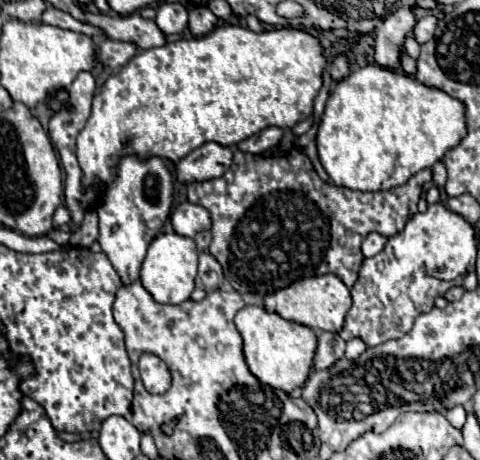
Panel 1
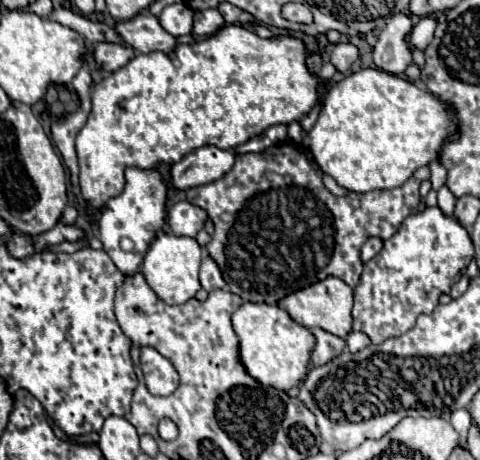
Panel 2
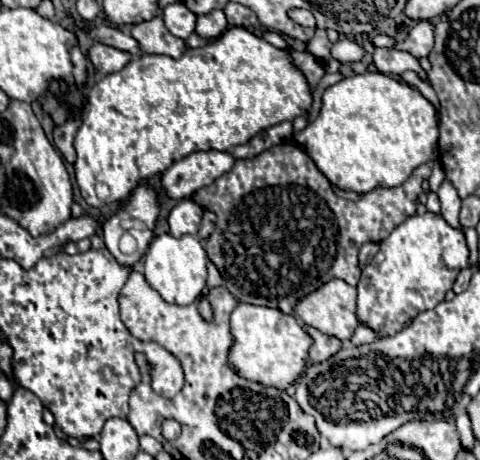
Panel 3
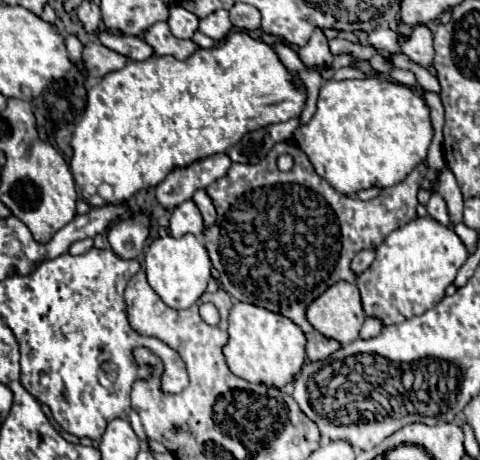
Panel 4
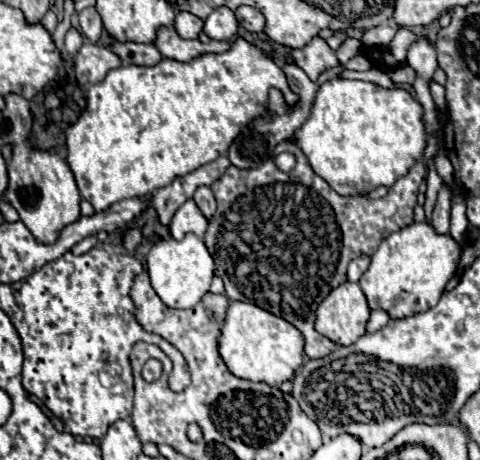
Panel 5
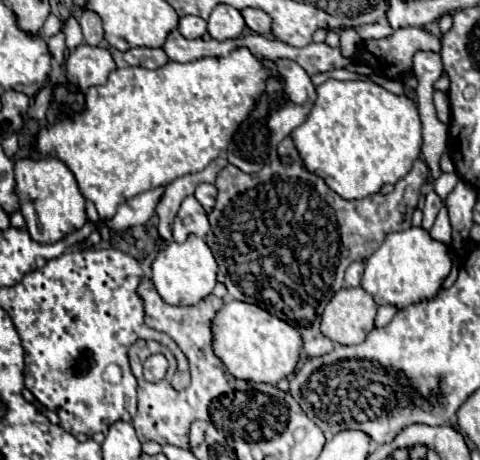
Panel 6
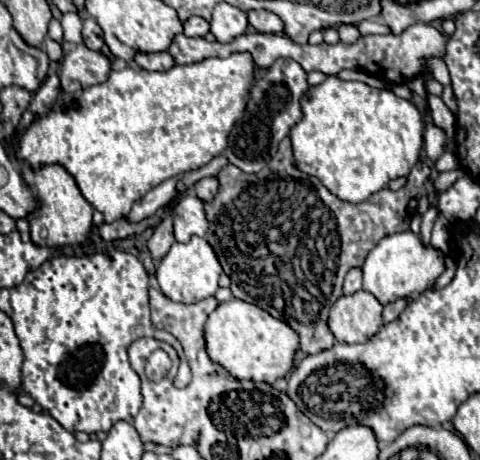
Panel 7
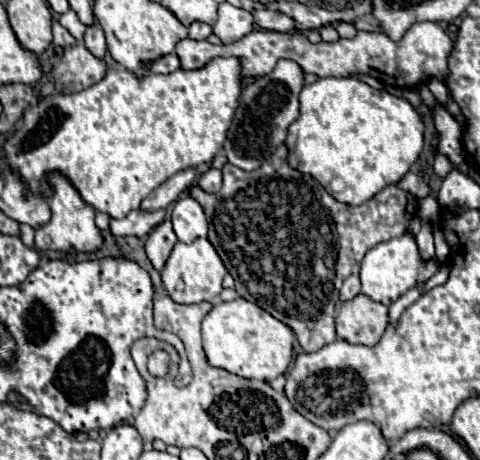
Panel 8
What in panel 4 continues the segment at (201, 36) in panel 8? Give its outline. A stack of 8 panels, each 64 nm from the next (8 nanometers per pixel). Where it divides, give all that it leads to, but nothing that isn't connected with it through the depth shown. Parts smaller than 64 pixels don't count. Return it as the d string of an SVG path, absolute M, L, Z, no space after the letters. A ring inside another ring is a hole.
M176 4L176 6L170 6L168 26L176 38L192 38L194 32L198 30L198 18Z

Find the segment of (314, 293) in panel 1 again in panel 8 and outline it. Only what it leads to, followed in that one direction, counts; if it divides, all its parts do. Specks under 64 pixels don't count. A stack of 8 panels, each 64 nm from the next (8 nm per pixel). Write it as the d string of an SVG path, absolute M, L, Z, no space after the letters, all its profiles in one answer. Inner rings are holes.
M364 294L344 302L336 314L336 332L350 344L376 346L388 324L388 306L374 302Z

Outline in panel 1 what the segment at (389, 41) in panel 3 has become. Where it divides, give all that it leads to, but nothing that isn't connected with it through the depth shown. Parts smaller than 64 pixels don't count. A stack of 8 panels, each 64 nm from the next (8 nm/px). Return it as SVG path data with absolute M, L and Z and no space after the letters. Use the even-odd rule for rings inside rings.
M420 18L414 26L414 38L418 44L426 44L434 36L436 18Z

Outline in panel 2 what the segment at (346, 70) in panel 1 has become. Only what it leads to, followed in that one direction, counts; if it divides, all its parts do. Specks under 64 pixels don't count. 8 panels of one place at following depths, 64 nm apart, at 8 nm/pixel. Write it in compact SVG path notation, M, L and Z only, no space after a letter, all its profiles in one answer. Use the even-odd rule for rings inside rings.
M338 42L334 46L332 54L330 54L330 60L332 60L332 64L340 72L346 72L358 60L358 56L360 56L360 52L358 52L358 48L354 44L350 44L350 42Z

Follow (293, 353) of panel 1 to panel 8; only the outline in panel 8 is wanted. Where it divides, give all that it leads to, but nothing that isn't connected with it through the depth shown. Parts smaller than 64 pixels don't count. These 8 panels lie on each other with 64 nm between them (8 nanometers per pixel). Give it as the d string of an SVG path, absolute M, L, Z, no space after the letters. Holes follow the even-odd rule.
M236 298L232 302L218 302L212 306L212 310L202 320L202 338L208 364L224 368L242 378L270 382L286 372L296 336L286 324L276 320L258 304Z

